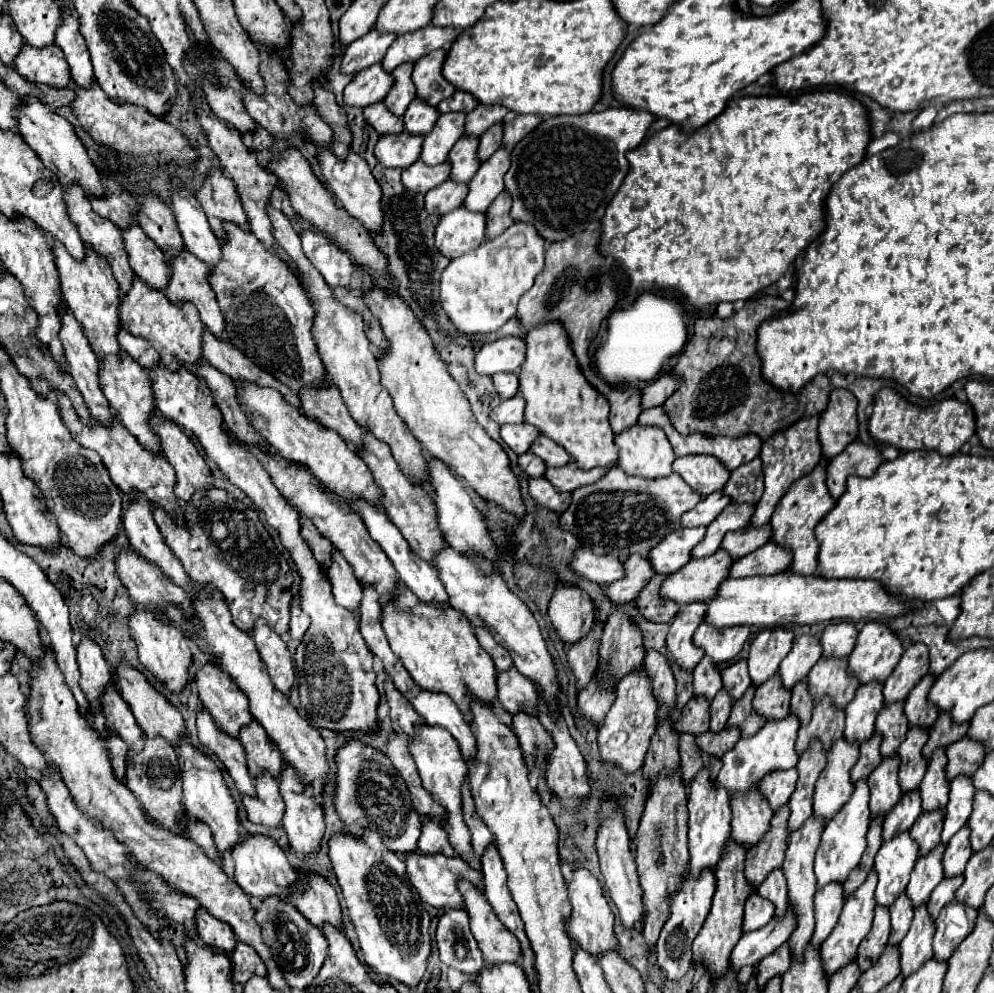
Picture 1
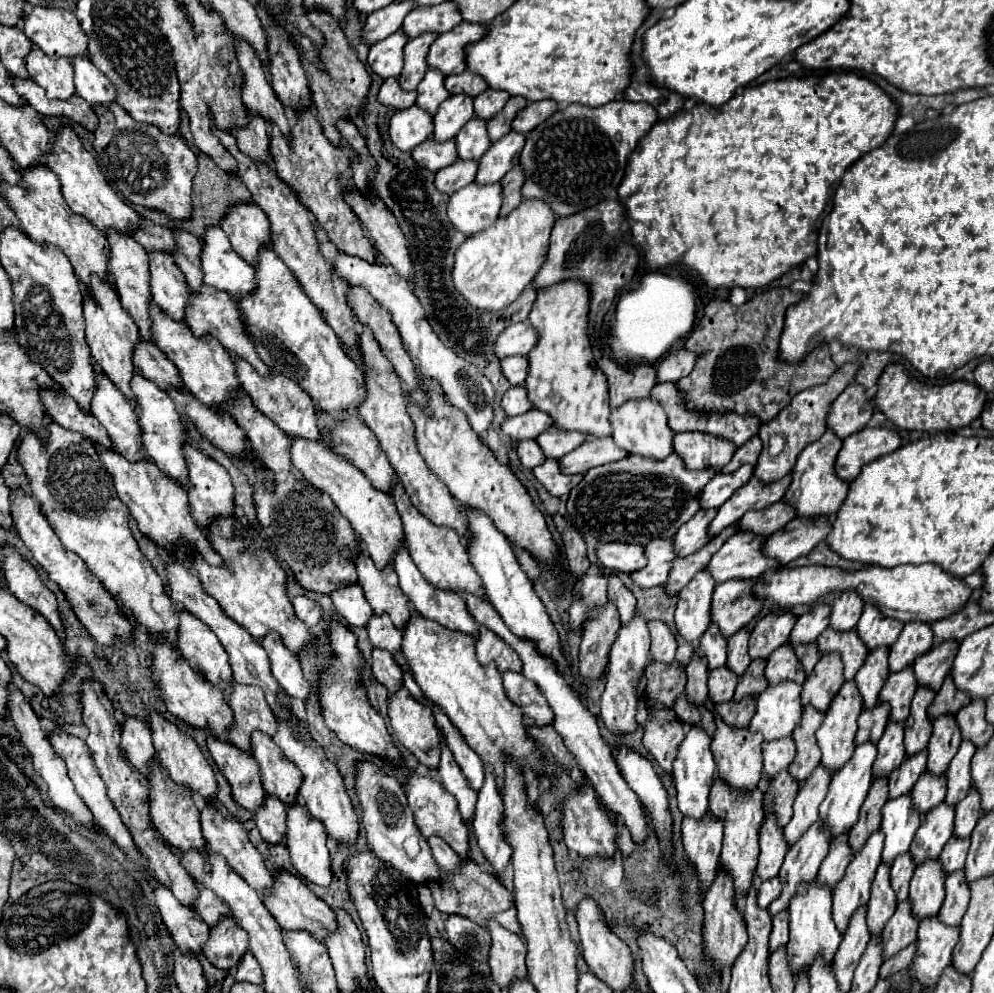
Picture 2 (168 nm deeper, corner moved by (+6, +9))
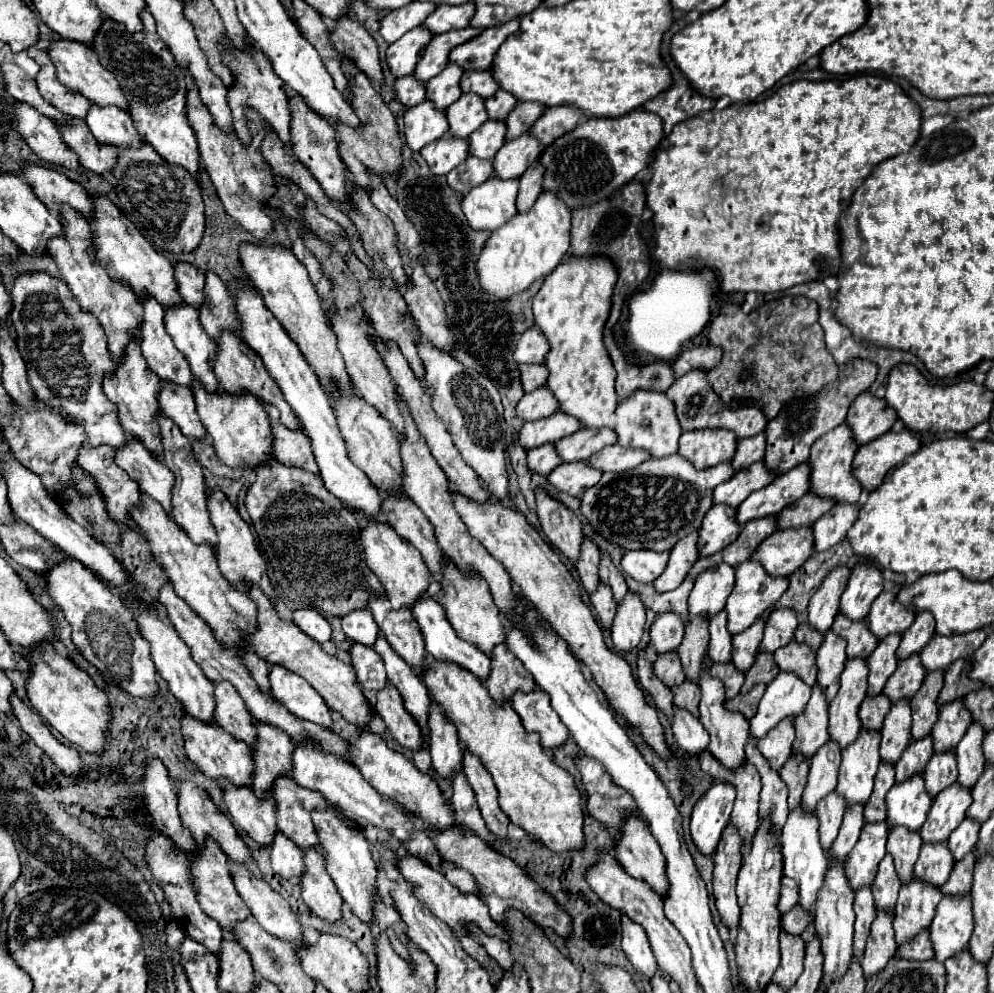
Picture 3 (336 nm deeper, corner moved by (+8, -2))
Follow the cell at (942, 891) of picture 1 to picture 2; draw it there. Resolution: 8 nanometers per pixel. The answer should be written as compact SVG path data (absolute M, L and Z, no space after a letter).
M952 836L952 838L946 842L946 848L942 850L940 860L942 860L944 870L946 870L948 874L964 866L968 846L970 846L970 840L966 840L966 838L958 838L958 836Z

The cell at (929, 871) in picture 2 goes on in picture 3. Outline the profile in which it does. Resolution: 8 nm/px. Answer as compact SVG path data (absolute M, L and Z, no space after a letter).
M946 843L924 845L914 869L914 875L920 877L924 883L932 883L942 887L948 881L948 875L954 867L954 859L946 847Z

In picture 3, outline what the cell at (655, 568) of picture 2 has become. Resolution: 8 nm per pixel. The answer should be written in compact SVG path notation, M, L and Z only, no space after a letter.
M694 531L692 535L680 539L680 543L676 543L672 547L664 573L652 583L658 593L672 591L686 579L690 567L698 559L698 555L696 555L696 539L698 539L698 533Z

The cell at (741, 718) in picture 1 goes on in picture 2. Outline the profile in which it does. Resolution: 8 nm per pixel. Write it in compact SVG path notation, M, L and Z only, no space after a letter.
M752 660L748 670L740 676L734 700L742 700L746 694L758 696L760 692L764 692L768 688L768 680L764 676L764 668L766 668L766 660Z

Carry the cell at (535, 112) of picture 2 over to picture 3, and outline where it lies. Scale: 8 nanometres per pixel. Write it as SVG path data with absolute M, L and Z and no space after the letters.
M548 107L540 119L534 123L534 127L530 127L530 135L540 139L540 143L544 143L544 147L548 147L556 137L572 131L580 119L584 115L580 111L576 111L574 107Z

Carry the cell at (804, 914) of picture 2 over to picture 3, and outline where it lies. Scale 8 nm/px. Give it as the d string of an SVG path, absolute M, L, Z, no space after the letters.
M796 807L788 815L788 821L786 821L784 831L782 831L782 841L784 841L784 875L792 877L798 883L798 891L800 891L798 907L812 913L812 909L814 909L814 905L818 901L818 893L820 893L820 889L824 885L826 871L828 871L826 853L820 849L820 843L818 843L816 815L814 813L804 815L804 811L800 811L800 807Z

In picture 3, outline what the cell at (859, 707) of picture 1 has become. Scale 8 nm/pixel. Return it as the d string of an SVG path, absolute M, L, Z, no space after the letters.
M888 635L878 643L874 653L866 659L868 665L868 697L876 697L882 693L888 677L896 671L896 649L900 645L900 635Z

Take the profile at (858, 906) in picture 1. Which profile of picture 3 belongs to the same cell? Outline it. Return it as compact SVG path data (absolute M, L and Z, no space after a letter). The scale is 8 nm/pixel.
M884 821L868 823L862 827L862 835L844 863L844 873L852 891L872 885L878 863L886 855L886 839L888 827Z

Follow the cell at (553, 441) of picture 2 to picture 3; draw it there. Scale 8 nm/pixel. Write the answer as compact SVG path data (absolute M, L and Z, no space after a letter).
M580 429L556 441L554 447L564 463L572 463L572 461L586 461L592 453L614 443L616 443L616 433L612 429L600 429L600 431Z

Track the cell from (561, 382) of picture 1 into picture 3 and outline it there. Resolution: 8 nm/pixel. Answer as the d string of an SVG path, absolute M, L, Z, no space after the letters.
M606 257L576 259L560 263L534 297L534 319L550 343L546 355L546 387L558 401L558 411L572 415L586 429L614 427L616 371L602 343L602 329L610 313L610 297L616 283L616 269Z

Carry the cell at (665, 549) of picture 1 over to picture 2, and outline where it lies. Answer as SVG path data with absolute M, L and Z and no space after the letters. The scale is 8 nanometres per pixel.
M710 508L710 510L700 510L694 518L690 518L686 524L682 524L682 528L678 530L678 534L674 536L674 546L678 556L688 556L694 554L696 550L700 550L702 546L706 546L712 536L708 534L710 522L714 520L718 508Z

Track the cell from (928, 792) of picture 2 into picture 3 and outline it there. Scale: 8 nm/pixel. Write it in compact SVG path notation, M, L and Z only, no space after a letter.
M934 753L932 761L924 769L926 789L936 797L944 787L956 783L956 757L954 753Z

